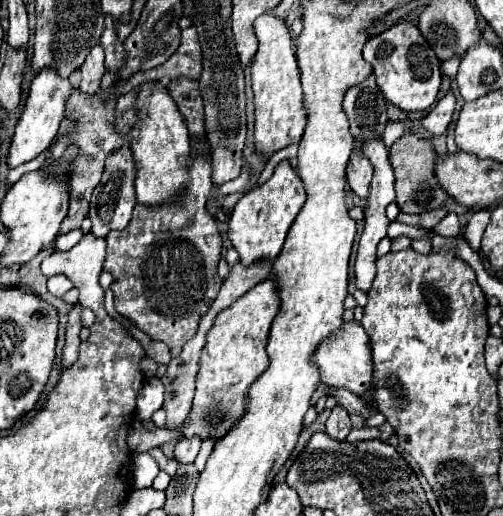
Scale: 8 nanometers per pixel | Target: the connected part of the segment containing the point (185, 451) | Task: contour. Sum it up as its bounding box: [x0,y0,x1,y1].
[175,435,201,463]

